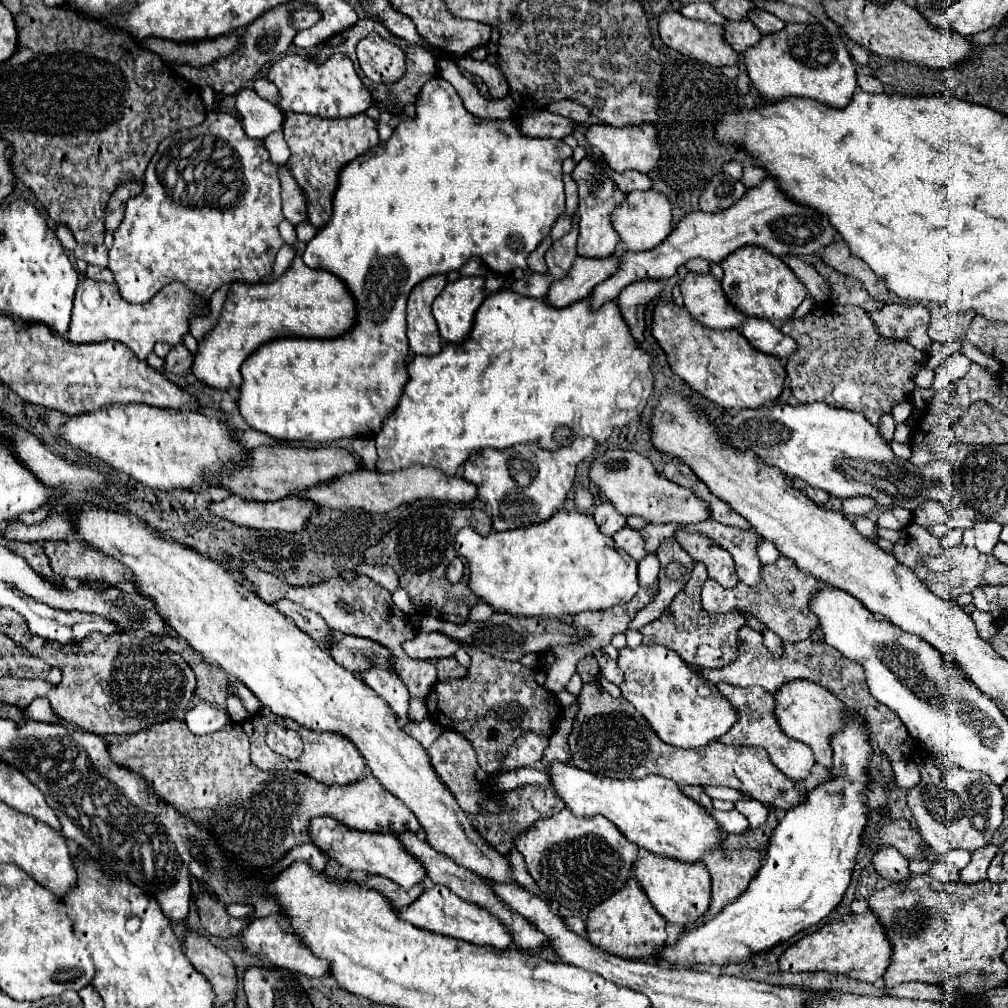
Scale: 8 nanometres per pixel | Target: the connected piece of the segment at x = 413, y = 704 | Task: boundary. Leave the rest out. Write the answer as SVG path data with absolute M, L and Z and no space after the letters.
M409 700L409 718L411 720L423 720L427 718L427 708L425 708L425 702L423 700Z

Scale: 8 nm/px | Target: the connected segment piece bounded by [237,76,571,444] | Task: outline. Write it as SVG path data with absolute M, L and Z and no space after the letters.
M441 76L429 80L419 92L419 104L417 106L417 118L415 120L403 120L393 136L387 142L381 142L377 148L357 156L351 160L339 174L339 186L333 196L333 214L329 222L319 228L315 238L307 244L303 262L309 268L315 270L327 270L341 278L349 290L349 294L355 300L355 324L351 330L337 338L277 338L271 340L263 346L259 346L241 366L241 388L239 388L239 398L237 406L245 422L271 436L277 440L287 440L287 442L313 442L313 444L327 444L335 442L341 438L353 438L353 436L365 436L365 434L377 434L381 428L381 420L393 412L397 406L397 400L401 398L401 392L407 382L407 372L405 372L405 358L409 352L407 336L405 336L405 304L407 296L413 290L415 284L421 280L435 276L435 274L447 274L451 270L459 270L469 258L477 256L483 260L483 264L497 274L509 274L515 268L525 270L527 268L527 256L537 248L537 244L549 236L551 226L555 220L565 212L565 192L563 192L563 160L571 156L571 148L563 140L529 140L527 136L521 136L517 132L517 122L515 120L481 120L473 114L469 114L457 94L457 90Z

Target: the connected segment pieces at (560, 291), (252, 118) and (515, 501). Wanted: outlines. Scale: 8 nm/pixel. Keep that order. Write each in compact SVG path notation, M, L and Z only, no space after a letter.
M609 256L605 260L585 260L585 258L575 258L571 270L563 280L555 280L549 286L549 292L545 300L553 308L565 308L573 302L585 300L591 290L607 280L613 272L617 270L617 258Z
M241 90L237 94L237 110L249 138L265 140L283 126L283 112L275 104L259 98L255 90Z
M577 438L571 446L559 450L541 450L537 444L521 444L507 450L475 452L465 464L465 480L477 486L479 498L491 506L493 530L511 530L541 524L563 508L563 502L575 482L577 462L589 458L595 450L591 438Z

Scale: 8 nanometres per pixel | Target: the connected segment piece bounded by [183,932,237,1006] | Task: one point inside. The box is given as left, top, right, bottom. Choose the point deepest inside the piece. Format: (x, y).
(217, 967)

